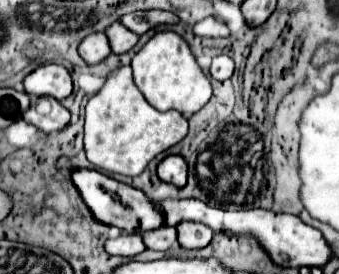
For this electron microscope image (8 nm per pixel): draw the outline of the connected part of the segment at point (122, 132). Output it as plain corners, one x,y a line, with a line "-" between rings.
119,66
107,76
103,88
89,98
85,116
85,154
91,164
107,174
137,176
163,150
181,142
187,134
187,120
177,110
159,112
145,102
133,82
131,66

